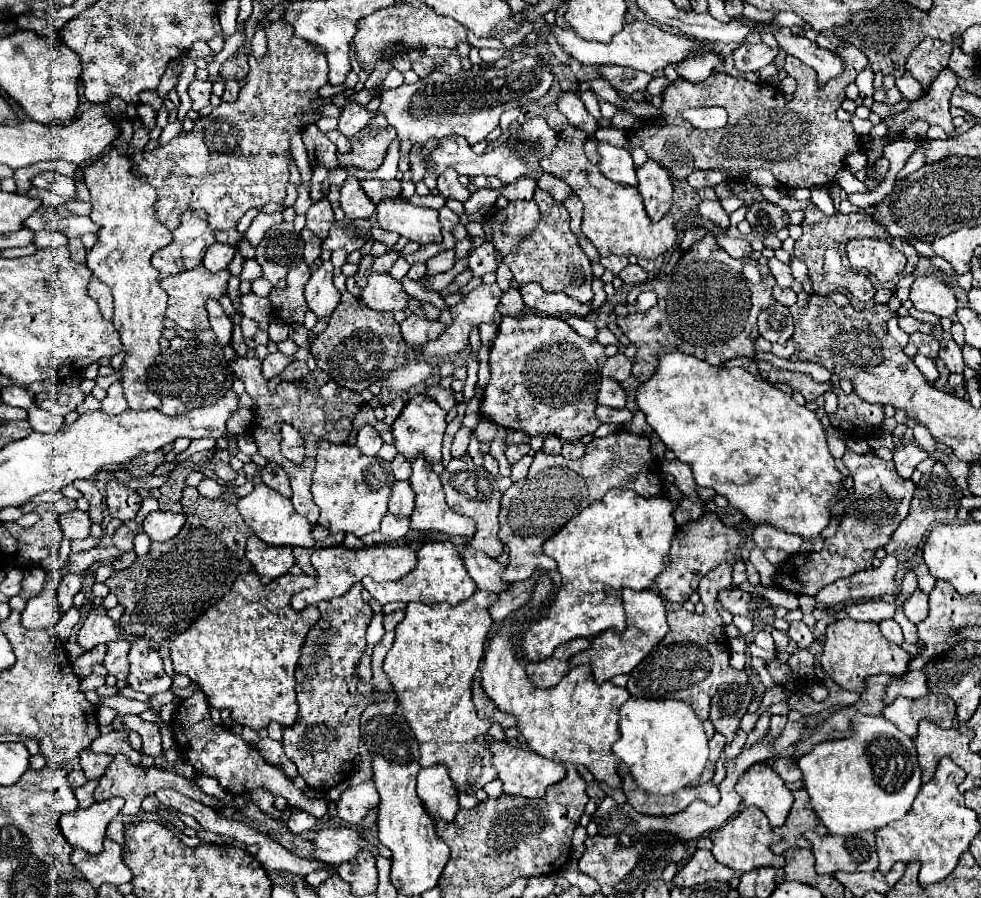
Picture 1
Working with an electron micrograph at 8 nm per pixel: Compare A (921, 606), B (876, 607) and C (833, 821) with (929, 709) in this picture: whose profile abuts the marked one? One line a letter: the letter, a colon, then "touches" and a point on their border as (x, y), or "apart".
A: apart
B: apart
C: touches (897, 727)

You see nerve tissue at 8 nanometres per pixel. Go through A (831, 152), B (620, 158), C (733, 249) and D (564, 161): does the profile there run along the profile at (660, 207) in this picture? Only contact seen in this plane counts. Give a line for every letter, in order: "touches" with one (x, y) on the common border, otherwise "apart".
A: touches (660, 166)
B: touches (637, 178)
C: apart
D: touches (645, 208)

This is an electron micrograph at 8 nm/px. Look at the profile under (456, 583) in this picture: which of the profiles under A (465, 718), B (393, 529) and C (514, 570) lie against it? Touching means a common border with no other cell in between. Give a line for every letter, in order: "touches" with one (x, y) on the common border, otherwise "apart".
A: touches (444, 602)
B: apart
C: apart

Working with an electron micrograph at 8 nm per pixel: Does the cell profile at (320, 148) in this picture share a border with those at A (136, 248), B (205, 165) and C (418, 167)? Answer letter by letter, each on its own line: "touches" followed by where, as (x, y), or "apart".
A: apart
B: touches (307, 124)
C: apart

